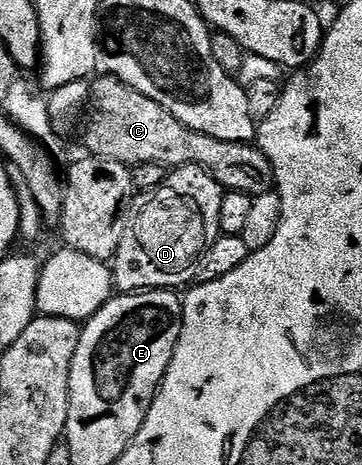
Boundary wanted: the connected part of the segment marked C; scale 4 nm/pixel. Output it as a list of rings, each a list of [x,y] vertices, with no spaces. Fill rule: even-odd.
[[[112,75],[94,78],[89,92],[87,118],[83,123],[85,147],[89,155],[126,163],[129,168],[138,163],[158,163],[161,167],[192,167],[200,165],[209,171],[226,191],[242,191],[257,196],[274,190],[273,166],[269,158],[253,143],[219,141],[199,133],[179,121],[163,105],[143,97]]]

